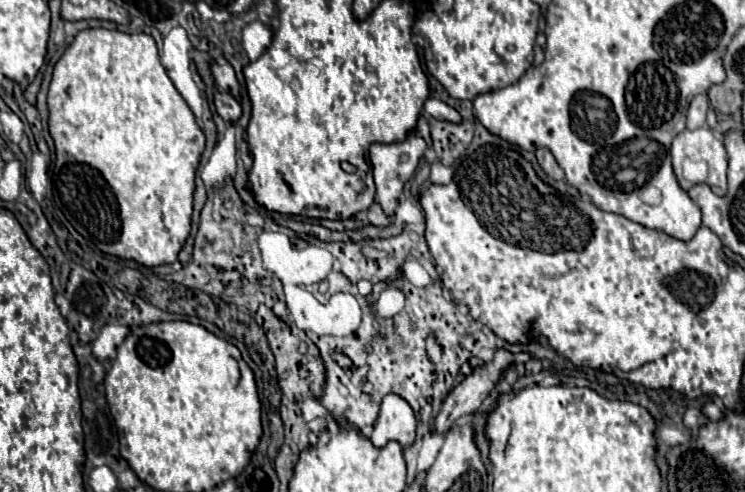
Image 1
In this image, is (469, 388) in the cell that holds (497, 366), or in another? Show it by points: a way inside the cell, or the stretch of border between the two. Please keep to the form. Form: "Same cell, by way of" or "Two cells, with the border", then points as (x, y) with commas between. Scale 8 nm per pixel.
Same cell, by way of (485, 381)

